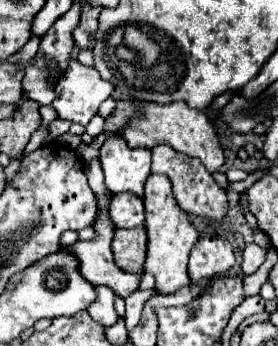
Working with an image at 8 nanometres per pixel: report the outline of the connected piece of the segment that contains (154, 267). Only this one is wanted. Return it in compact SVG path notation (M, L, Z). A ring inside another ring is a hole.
M150 175L144 187L144 207L146 207L146 233L148 233L148 253L144 271L156 279L156 291L160 295L176 293L190 285L188 277L188 257L198 241L198 231L188 221L188 215L178 209L172 197L172 185L164 175Z

